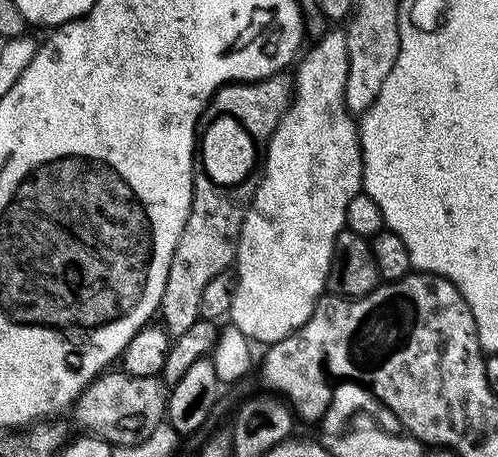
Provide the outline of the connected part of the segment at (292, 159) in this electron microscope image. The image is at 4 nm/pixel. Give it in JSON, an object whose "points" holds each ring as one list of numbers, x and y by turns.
{"points":[[328,31,313,45,316,46,308,54,305,52,295,66,292,103,266,142,268,154,264,157,264,174,259,174,256,193,244,213,236,244,236,286,228,317,230,324,238,327,249,341,261,341,264,347,286,339,310,319,328,283,334,239,346,228,346,207,350,199,362,191,364,183,358,121,344,105,347,36,343,32]]}

